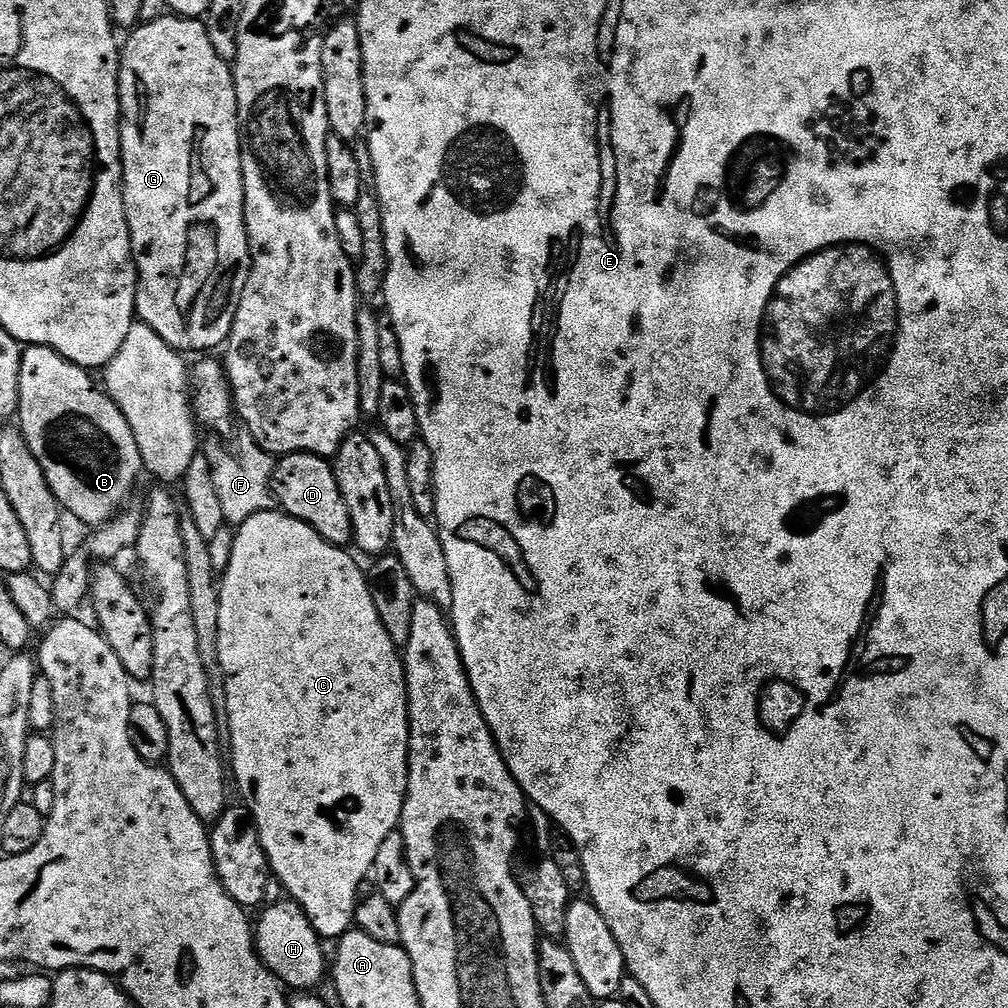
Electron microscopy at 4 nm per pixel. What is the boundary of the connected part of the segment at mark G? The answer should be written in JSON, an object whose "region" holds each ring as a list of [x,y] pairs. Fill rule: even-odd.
{"region":[[[166,14],[161,20],[155,20],[149,24],[140,24],[131,33],[128,41],[123,41],[120,53],[120,157],[124,163],[124,209],[128,219],[128,229],[132,239],[132,259],[136,261],[136,315],[145,324],[149,324],[154,331],[163,338],[170,347],[175,348],[181,354],[188,352],[200,352],[196,354],[208,354],[211,348],[216,348],[227,341],[230,330],[234,326],[234,318],[238,310],[238,302],[242,298],[242,290],[248,281],[248,275],[252,269],[252,251],[248,245],[248,231],[244,221],[244,175],[242,174],[242,154],[240,153],[240,119],[238,118],[238,98],[236,97],[236,78],[229,61],[223,60],[214,50],[214,42],[210,42],[207,23],[200,18],[185,18],[175,14]]]}

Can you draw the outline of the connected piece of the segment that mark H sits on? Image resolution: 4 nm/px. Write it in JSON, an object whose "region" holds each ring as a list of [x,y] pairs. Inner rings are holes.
{"region":[[[285,901],[270,908],[265,907],[261,911],[263,914],[260,920],[257,919],[254,928],[257,952],[263,963],[283,985],[292,986],[300,992],[312,990],[323,981],[326,974],[324,954],[319,946],[322,942],[304,909],[296,901]]]}

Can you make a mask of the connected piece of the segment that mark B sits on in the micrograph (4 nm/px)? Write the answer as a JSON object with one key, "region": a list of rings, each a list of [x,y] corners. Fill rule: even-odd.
{"region":[[[25,347],[20,357],[20,377],[18,378],[18,390],[20,391],[18,427],[22,435],[26,438],[26,442],[34,454],[34,458],[38,458],[38,466],[42,466],[42,470],[46,474],[46,482],[50,486],[52,493],[55,494],[61,509],[67,515],[69,512],[70,515],[77,516],[84,524],[99,526],[108,523],[109,520],[113,520],[127,505],[124,503],[131,498],[132,487],[135,486],[136,479],[142,476],[144,472],[144,463],[142,462],[142,454],[138,450],[138,442],[134,442],[134,430],[130,430],[130,422],[126,422],[122,410],[118,410],[118,406],[108,397],[107,391],[101,390],[98,384],[98,389],[96,389],[95,382],[88,376],[91,375],[85,369],[70,363],[66,358],[62,358],[52,348]]]}

